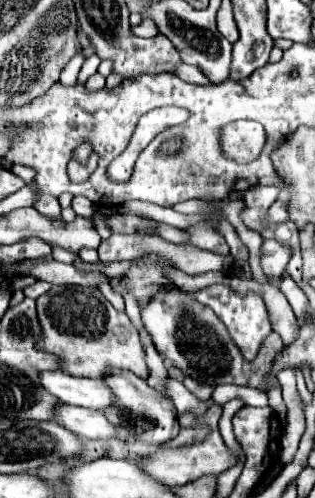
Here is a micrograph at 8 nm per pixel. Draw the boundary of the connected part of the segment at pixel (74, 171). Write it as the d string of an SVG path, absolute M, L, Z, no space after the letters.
M94 153L88 157L86 163L70 161L70 165L68 165L68 175L70 175L70 179L72 179L72 181L84 181L84 179L94 171L96 163L98 163L98 155L94 155Z

